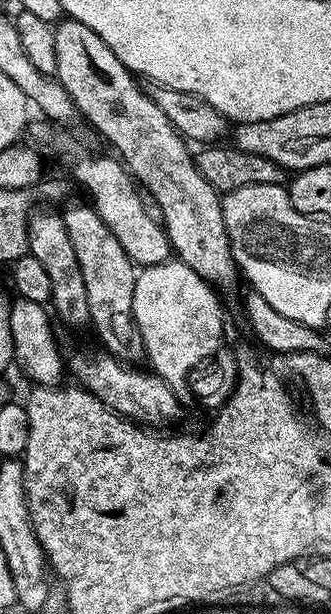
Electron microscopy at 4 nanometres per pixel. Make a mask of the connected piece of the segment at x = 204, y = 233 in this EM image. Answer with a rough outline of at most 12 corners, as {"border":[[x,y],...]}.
{"border":[[53,26],[53,76],[158,204],[173,256],[239,280],[222,197],[112,47]]}

